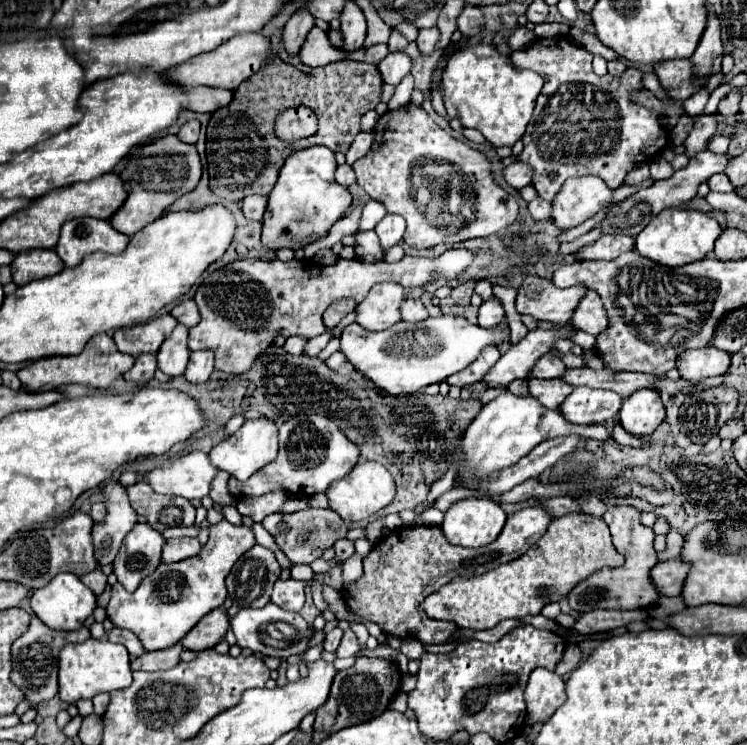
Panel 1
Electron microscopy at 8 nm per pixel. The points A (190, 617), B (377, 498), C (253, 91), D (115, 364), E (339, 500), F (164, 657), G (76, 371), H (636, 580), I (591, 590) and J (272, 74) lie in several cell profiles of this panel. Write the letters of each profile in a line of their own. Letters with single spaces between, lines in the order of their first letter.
A
B E
C J
D G
F
H I

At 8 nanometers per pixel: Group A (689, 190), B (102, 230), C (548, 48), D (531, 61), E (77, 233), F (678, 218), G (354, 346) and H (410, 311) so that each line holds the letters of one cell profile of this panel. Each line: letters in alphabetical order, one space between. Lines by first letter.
A
B E
C D
F
G
H

